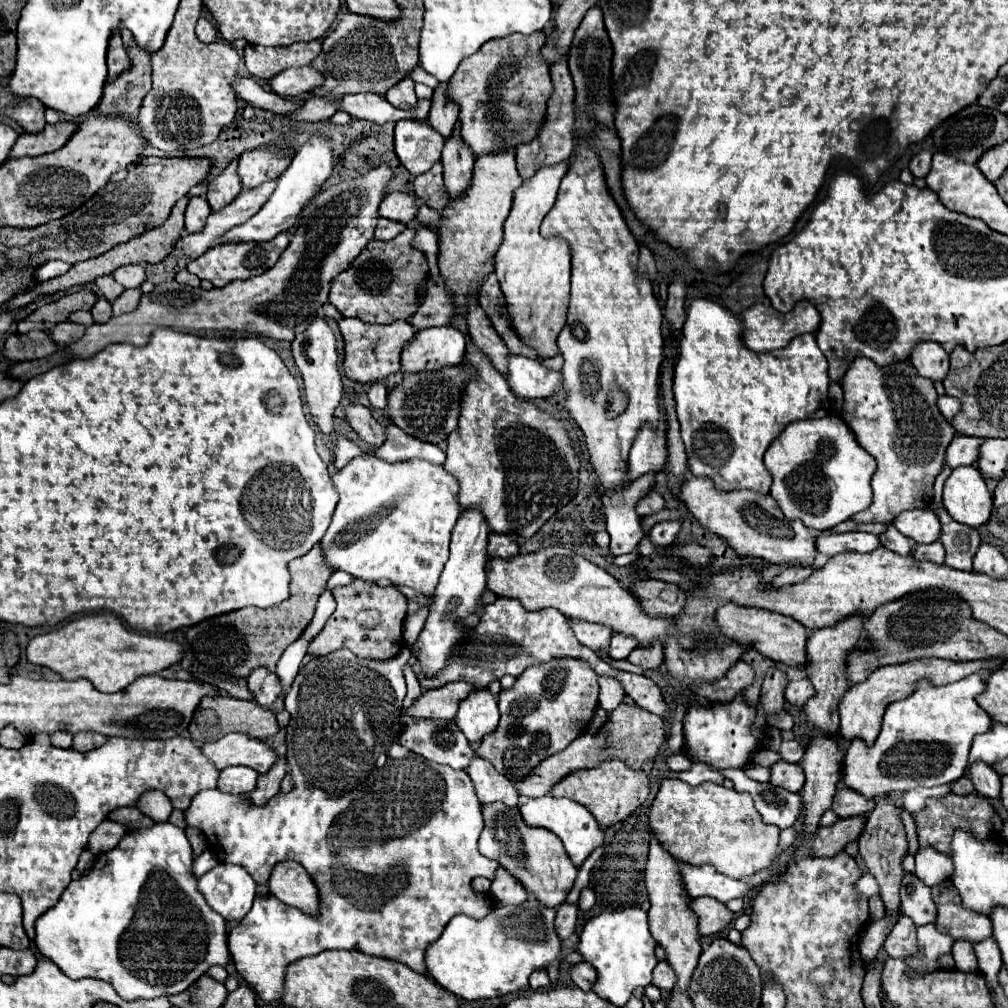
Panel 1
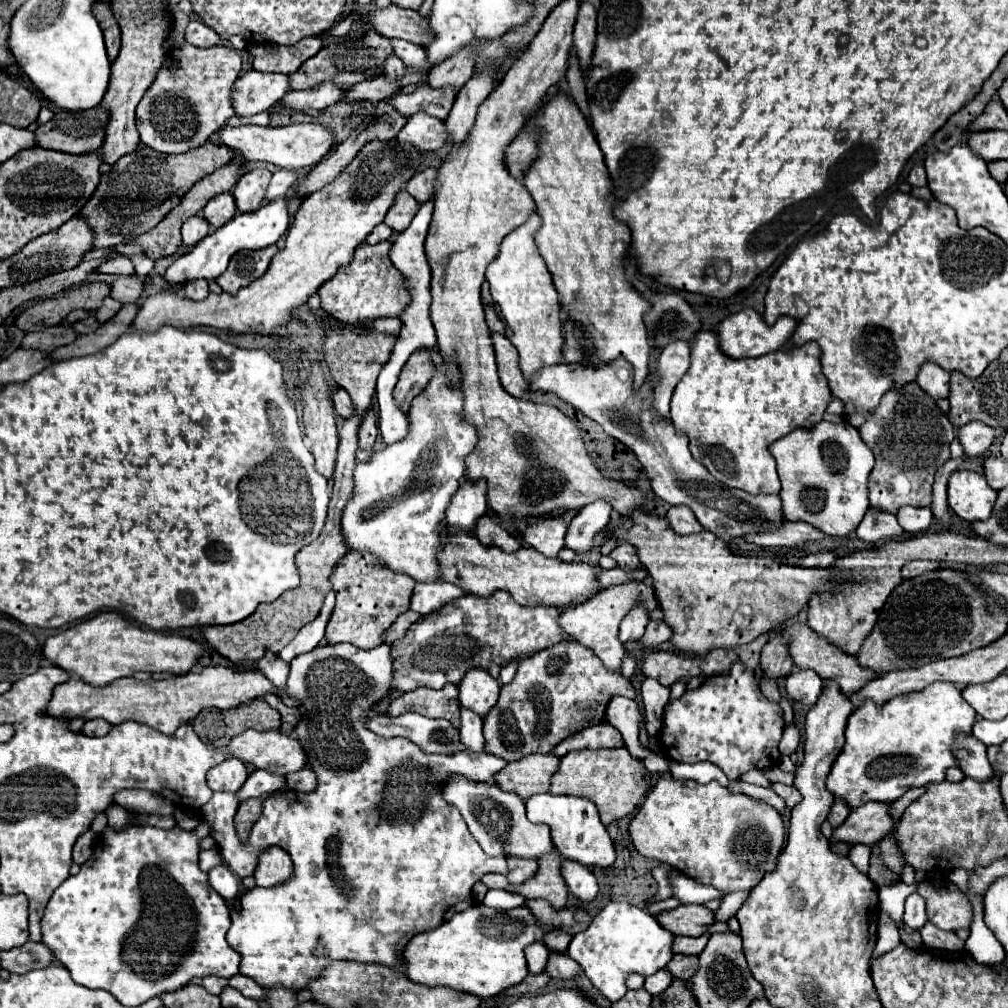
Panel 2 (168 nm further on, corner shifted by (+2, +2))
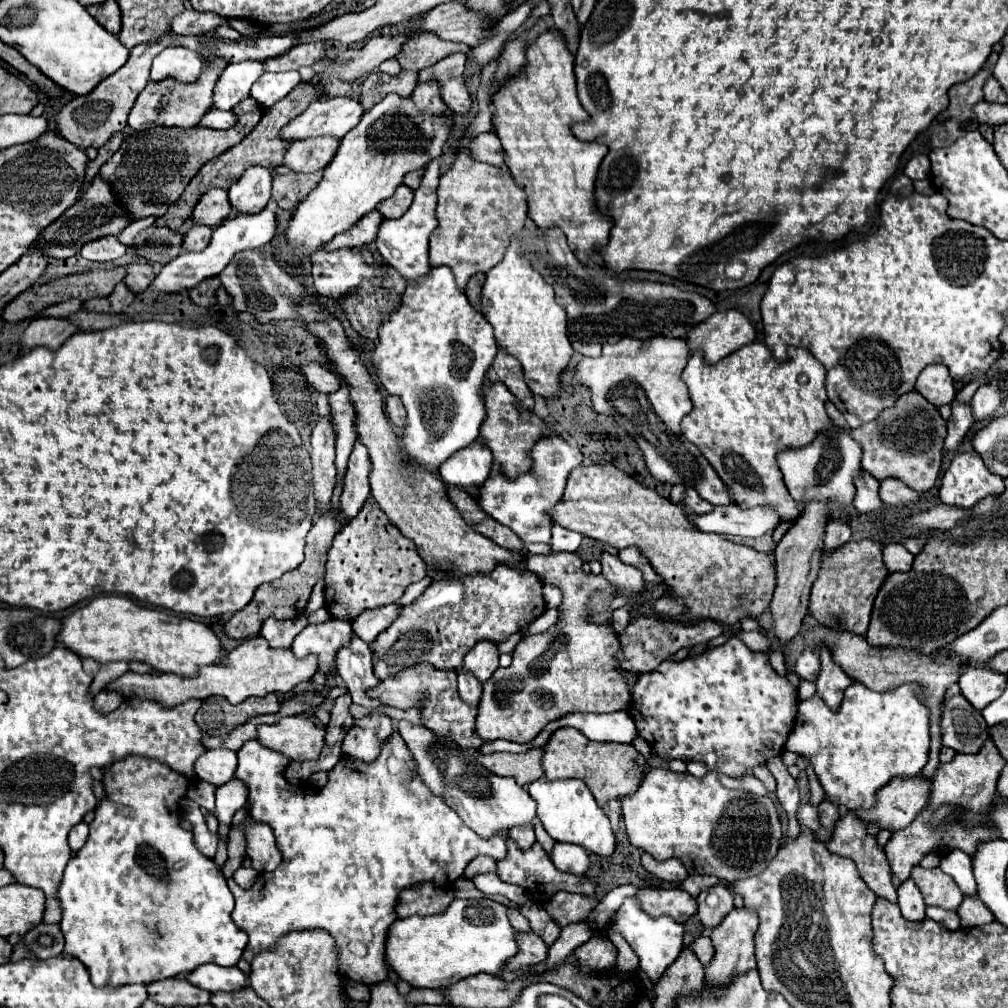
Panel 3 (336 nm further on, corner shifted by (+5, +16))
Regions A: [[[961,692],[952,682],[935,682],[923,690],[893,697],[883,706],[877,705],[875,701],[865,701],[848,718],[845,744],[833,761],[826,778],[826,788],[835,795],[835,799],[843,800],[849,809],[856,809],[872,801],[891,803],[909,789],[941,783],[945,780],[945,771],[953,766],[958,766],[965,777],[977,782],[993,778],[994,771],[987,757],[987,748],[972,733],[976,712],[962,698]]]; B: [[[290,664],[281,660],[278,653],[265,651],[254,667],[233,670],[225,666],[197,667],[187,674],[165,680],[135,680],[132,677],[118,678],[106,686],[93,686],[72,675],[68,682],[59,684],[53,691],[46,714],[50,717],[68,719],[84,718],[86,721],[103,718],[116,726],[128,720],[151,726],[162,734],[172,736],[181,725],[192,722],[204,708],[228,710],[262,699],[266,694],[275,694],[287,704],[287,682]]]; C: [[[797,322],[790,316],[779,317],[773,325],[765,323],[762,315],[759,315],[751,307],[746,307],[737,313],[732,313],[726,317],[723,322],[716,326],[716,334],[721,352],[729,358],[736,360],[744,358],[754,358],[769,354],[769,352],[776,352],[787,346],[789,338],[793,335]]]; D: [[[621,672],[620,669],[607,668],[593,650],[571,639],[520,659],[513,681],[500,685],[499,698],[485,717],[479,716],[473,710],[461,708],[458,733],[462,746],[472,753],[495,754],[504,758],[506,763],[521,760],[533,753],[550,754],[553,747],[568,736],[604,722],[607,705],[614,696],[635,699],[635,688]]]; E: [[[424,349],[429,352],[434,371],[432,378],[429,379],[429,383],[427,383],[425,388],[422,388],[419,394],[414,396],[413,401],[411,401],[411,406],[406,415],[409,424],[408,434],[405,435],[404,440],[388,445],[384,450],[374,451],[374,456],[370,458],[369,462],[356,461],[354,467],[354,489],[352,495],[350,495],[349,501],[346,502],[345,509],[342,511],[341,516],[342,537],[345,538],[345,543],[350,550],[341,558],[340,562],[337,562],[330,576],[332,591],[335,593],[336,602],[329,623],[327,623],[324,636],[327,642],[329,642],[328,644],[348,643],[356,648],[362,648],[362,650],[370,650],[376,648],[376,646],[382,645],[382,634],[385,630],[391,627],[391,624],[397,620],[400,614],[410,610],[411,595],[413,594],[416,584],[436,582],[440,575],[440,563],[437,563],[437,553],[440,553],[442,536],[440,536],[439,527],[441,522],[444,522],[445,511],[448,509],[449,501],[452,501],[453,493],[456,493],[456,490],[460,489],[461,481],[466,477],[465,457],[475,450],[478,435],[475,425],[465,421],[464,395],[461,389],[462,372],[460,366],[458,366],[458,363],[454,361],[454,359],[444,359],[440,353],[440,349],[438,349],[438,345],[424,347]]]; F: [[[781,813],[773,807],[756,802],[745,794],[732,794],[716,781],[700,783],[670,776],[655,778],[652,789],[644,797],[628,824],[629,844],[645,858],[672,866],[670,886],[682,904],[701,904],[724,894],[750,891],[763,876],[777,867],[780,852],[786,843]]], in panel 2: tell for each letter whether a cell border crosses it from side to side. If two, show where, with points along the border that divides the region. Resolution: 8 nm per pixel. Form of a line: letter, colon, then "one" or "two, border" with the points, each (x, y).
A: two, border (971, 733), (961, 732), (951, 746), (951, 752), (956, 757), (958, 765)
B: two, border (254, 666), (276, 687), (278, 694)
C: one
D: two, border (483, 717), (481, 731), (484, 737), (484, 751)
E: two, border (350, 549), (355, 551), (367, 550), (387, 568), (405, 573), (418, 582)
F: two, border (674, 871), (685, 873), (699, 881), (713, 885), (724, 893)

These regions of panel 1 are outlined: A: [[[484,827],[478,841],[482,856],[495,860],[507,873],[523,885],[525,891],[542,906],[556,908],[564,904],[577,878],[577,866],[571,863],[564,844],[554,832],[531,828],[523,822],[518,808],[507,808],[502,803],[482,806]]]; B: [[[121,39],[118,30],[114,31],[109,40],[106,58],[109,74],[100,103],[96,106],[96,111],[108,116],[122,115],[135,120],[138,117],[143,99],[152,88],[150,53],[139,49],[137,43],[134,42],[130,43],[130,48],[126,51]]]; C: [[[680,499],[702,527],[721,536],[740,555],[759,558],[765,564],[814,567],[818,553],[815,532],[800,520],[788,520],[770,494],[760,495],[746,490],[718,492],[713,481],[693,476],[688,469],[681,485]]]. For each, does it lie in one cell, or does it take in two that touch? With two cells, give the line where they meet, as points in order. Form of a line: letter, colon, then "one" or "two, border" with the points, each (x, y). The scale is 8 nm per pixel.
A: one
B: two, border (128, 51), (128, 68), (107, 83)
C: one

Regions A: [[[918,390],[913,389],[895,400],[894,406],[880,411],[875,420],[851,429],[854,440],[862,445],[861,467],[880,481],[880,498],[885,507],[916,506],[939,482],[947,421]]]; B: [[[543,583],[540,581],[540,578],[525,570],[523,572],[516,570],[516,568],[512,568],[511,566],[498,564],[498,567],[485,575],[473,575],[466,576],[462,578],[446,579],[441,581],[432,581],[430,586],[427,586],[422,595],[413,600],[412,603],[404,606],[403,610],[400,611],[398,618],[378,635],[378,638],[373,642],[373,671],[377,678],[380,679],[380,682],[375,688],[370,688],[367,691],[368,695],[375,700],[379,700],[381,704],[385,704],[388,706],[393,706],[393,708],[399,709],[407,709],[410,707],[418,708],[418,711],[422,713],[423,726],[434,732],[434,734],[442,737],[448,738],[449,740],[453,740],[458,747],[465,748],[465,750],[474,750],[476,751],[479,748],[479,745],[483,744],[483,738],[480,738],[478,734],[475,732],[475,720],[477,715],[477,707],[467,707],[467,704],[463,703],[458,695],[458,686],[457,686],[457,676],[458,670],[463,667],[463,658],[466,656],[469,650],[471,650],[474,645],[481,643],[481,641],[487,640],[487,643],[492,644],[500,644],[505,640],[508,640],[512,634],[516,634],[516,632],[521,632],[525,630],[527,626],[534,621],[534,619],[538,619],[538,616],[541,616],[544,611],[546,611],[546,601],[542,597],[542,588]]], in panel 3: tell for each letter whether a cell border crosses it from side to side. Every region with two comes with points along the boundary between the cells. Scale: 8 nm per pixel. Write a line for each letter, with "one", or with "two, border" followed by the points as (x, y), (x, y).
A: two, border (880, 481), (888, 477), (895, 477), (922, 496)
B: two, border (457, 670), (438, 669), (429, 663), (421, 662), (401, 669), (380, 681)

